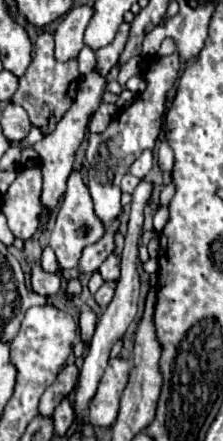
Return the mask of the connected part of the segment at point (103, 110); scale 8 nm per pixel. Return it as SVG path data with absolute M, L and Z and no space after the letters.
M101 103L97 113L91 117L91 123L89 123L89 131L91 133L101 133L105 131L105 127L111 123L111 119L115 117L115 111L117 107L115 105L109 105L109 103Z

